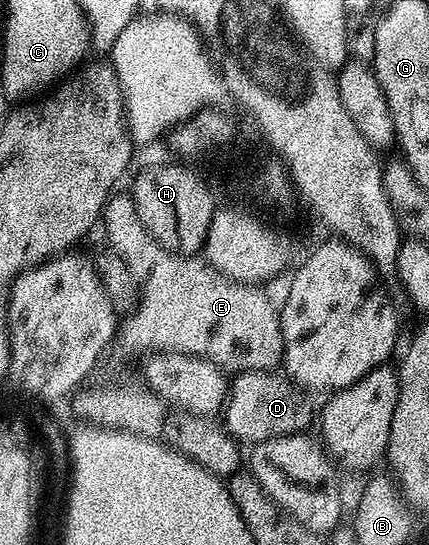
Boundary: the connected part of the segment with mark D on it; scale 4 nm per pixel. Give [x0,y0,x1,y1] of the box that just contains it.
[223,370,315,444]

